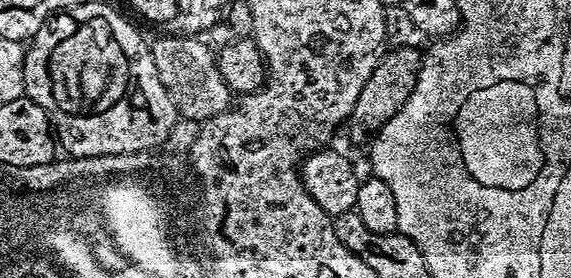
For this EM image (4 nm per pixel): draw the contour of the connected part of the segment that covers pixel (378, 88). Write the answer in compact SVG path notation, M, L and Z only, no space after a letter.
M412 46L391 48L383 52L380 63L372 71L372 75L368 75L368 83L364 83L364 91L360 91L360 99L356 99L356 107L352 107L348 118L350 137L356 144L365 146L374 134L384 127L384 123L392 119L392 115L401 111L416 87L418 72L422 69L423 56L421 48Z

